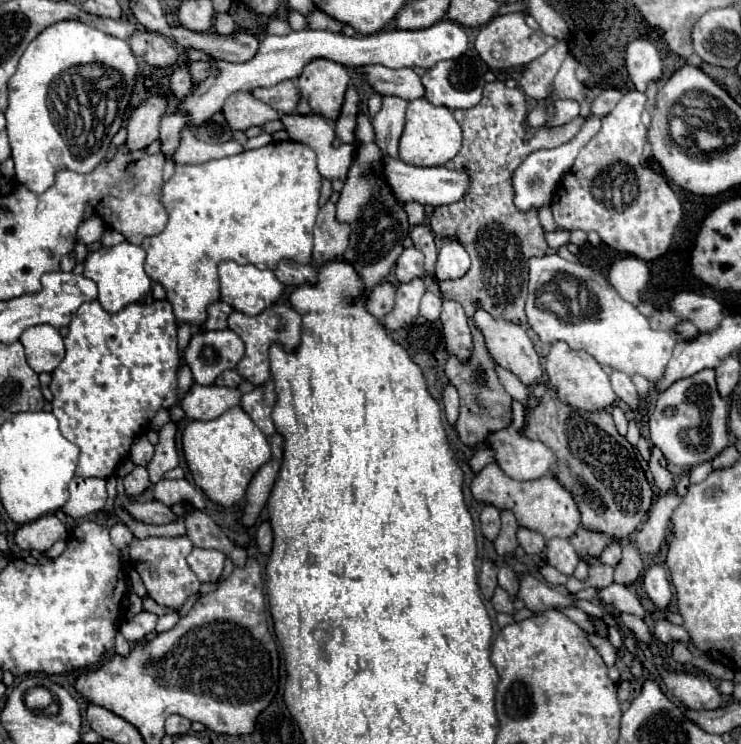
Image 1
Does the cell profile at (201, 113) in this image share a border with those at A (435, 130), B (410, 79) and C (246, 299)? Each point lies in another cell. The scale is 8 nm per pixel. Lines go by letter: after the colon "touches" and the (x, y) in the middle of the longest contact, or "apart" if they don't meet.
A: apart
B: touches (382, 66)
C: apart

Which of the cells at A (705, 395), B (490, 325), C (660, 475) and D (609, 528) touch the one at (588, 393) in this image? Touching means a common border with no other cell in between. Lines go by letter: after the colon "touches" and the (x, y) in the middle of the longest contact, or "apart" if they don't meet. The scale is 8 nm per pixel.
A: apart
B: touches (543, 370)
C: apart
D: touches (575, 406)

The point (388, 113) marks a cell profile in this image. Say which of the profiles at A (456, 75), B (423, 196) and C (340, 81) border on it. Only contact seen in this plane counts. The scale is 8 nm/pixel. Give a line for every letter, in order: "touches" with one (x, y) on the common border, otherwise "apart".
A: apart
B: touches (391, 157)
C: apart

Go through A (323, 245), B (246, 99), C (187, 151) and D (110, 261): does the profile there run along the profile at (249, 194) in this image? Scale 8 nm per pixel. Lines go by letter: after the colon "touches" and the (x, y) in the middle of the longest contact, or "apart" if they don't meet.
A: touches (313, 235)
B: apart
C: touches (209, 160)
D: touches (144, 263)

